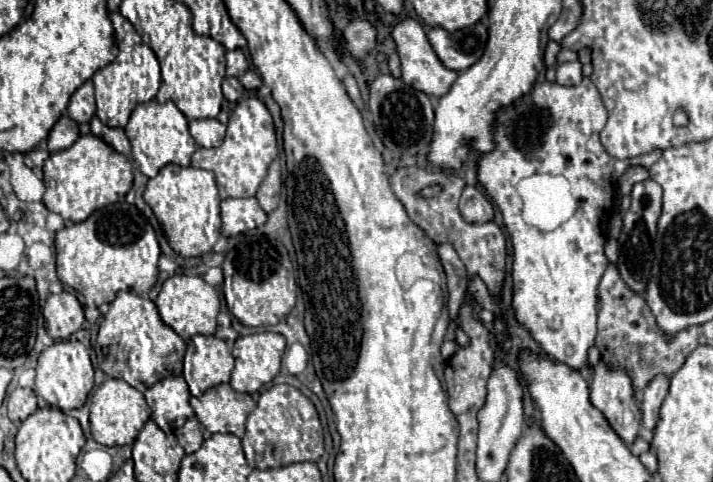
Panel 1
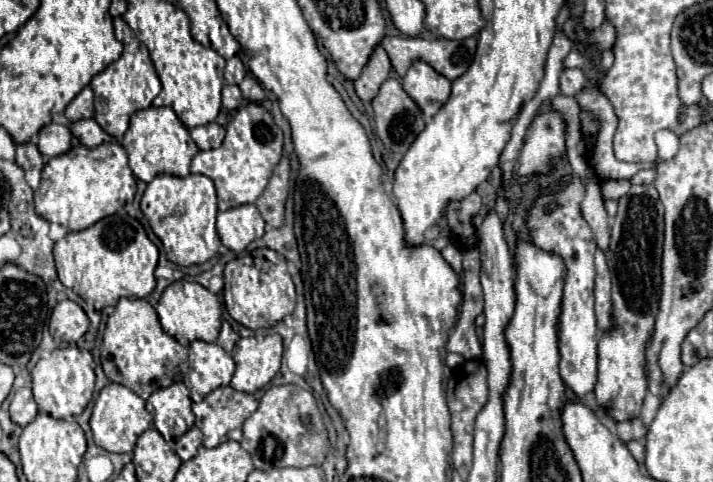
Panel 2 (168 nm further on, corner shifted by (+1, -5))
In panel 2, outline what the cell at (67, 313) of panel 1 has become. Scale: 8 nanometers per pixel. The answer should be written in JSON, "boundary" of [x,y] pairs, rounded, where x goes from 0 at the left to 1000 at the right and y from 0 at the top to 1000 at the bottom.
{"boundary":[[[87,622],[79,631],[70,656],[70,693],[81,714],[112,705],[126,676],[121,647],[101,622]]]}

